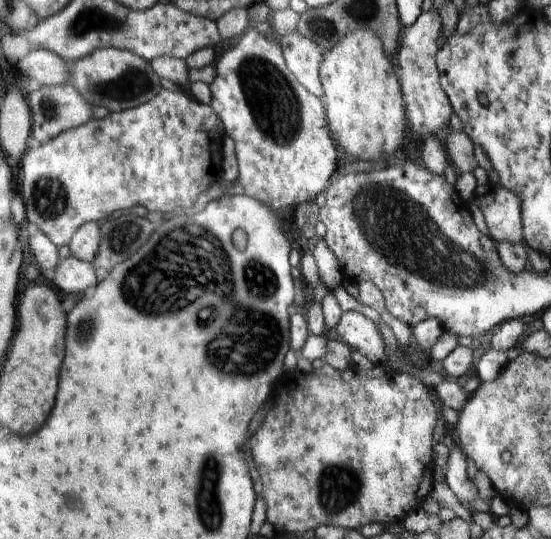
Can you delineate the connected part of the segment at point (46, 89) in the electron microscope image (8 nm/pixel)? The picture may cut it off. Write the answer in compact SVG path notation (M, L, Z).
M71 82L66 85L43 84L32 93L26 93L26 97L31 118L31 137L40 144L52 141L60 133L85 125L99 115L99 112L80 95L80 91L76 91Z

